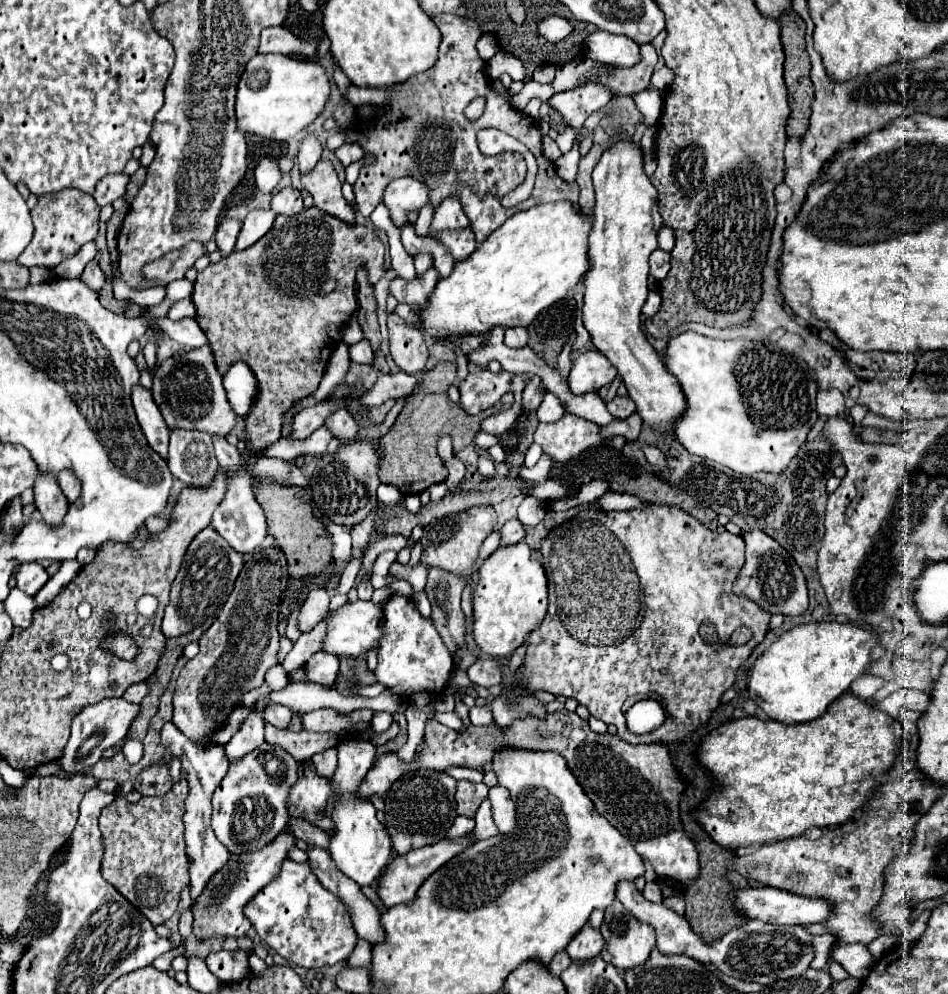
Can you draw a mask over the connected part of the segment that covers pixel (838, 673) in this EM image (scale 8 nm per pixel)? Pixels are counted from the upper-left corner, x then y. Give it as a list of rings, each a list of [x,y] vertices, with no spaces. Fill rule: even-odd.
[[[815,622],[793,626],[783,632],[749,668],[747,698],[771,720],[785,724],[809,722],[825,714],[827,706],[847,692],[849,684],[867,672],[873,658],[869,652],[879,636],[863,626],[839,622]]]

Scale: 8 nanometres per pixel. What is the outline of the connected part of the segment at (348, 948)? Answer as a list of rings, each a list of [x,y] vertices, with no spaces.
[[[285,860],[277,878],[259,890],[245,906],[245,918],[253,924],[259,938],[279,956],[305,968],[323,968],[349,958],[357,944],[357,934],[345,904],[325,890],[309,864]]]

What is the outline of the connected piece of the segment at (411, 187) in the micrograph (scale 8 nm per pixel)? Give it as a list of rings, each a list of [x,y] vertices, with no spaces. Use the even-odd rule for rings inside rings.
[[[409,176],[397,178],[389,182],[381,202],[387,206],[389,216],[397,228],[409,226],[413,222],[407,218],[407,214],[417,212],[427,204],[427,186]]]

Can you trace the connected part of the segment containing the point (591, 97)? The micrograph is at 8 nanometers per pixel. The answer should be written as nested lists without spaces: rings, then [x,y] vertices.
[[[583,84],[565,92],[565,98],[551,98],[549,104],[563,114],[565,122],[581,128],[595,110],[603,108],[613,98],[613,92],[603,84]]]

